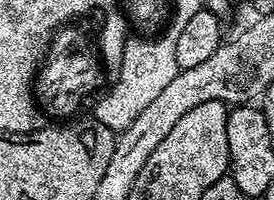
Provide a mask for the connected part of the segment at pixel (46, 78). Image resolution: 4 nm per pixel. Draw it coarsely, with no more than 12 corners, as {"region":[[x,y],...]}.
{"region":[[76,24],[53,34],[33,96],[69,119],[98,92],[98,46]]}

